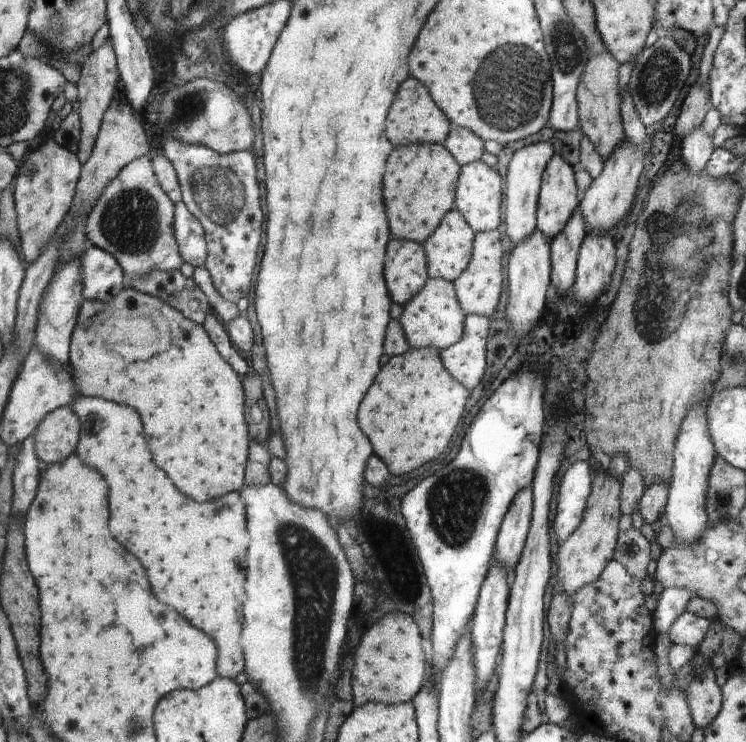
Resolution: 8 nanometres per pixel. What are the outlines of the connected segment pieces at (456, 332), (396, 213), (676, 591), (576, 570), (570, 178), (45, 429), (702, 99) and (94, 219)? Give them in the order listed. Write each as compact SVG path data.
M430 278L421 292L408 305L403 306L399 321L412 349L430 347L441 352L456 345L464 336L465 314L460 308L457 292L454 292L452 282L442 278Z
M407 144L394 150L394 158L390 158L390 166L386 166L386 214L390 214L390 230L394 230L394 238L424 242L438 228L442 218L454 206L454 192L461 172L458 161L442 144Z
M668 587L659 593L659 602L654 611L654 622L659 634L668 634L674 620L686 611L690 598L697 596L696 592L685 588Z
M609 469L594 472L593 490L590 493L588 507L584 512L584 520L574 530L572 536L564 544L559 545L558 566L559 586L555 593L562 592L572 596L582 586L590 585L601 578L605 567L616 553L616 538L618 538L618 518L620 518L620 478L610 474Z
M556 153L554 162L550 162L546 182L541 182L541 187L542 214L537 214L537 230L542 230L546 238L554 241L565 230L578 208L574 172L560 154Z
M71 406L50 413L42 422L36 437L38 456L48 465L62 464L77 452L82 438L83 424Z
M702 80L692 84L677 116L676 136L683 138L688 132L692 132L694 128L701 126L705 114L711 106L708 89L708 84L703 84Z
M150 155L131 162L108 186L88 216L86 232L90 245L107 250L122 263L127 276L126 288L152 270L174 272L184 266L176 230L176 203L162 188Z

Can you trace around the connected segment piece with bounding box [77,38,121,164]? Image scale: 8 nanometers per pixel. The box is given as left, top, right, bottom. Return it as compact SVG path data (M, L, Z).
M109 38L102 47L94 51L88 60L85 61L82 68L81 79L77 83L79 86L79 102L81 103L80 114L84 127L84 129L82 129L80 151L78 152L82 164L86 164L93 156L97 140L103 129L106 112L110 110L110 106L112 106L112 102L114 102L114 96L116 96L116 92L118 92L118 82L120 82L120 78L118 54L116 54L116 48L114 48L112 38Z

